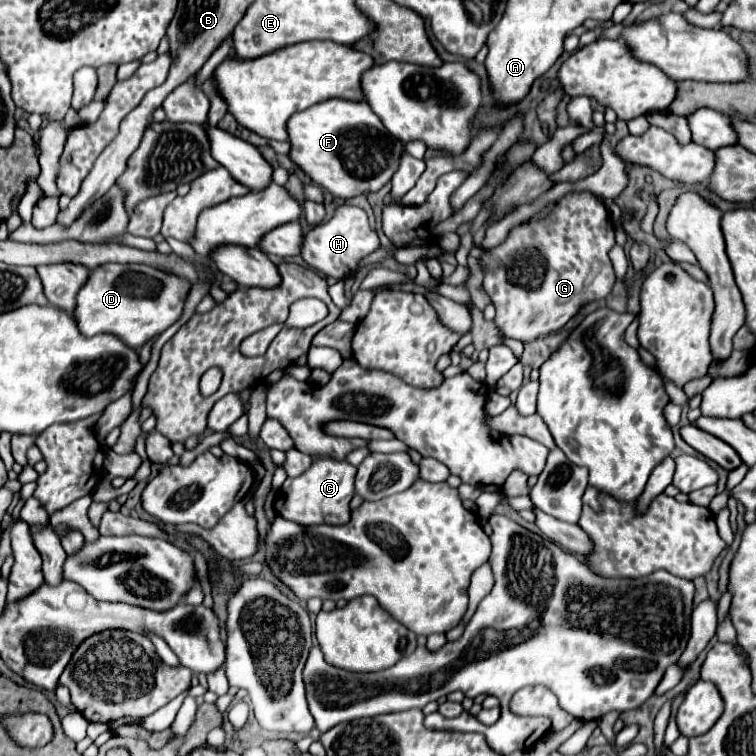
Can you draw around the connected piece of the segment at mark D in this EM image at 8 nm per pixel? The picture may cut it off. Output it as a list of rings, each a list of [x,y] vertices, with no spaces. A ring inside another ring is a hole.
[[[104,263],[90,271],[72,311],[78,331],[84,337],[98,333],[116,335],[132,349],[140,349],[148,339],[166,331],[182,315],[190,283],[176,275],[166,275],[142,263]]]

